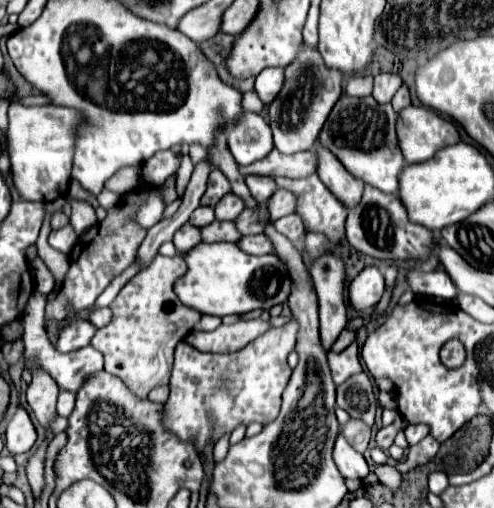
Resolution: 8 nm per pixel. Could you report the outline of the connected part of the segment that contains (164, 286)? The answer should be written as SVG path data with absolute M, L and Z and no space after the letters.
M178 252L176 256L168 258L168 256L156 256L156 260L146 268L140 270L114 298L114 302L110 304L110 310L114 314L112 322L98 330L92 338L92 346L102 352L104 356L104 370L118 376L120 380L124 380L124 384L128 384L128 388L132 388L132 392L136 392L136 396L148 396L148 392L156 386L168 384L170 380L170 370L172 370L172 360L174 360L174 348L180 340L184 340L188 336L188 332L192 332L194 324L200 320L200 312L196 312L194 308L188 308L186 304L182 304L176 298L174 292L174 282L186 274L188 266L186 266L186 258L184 252Z

